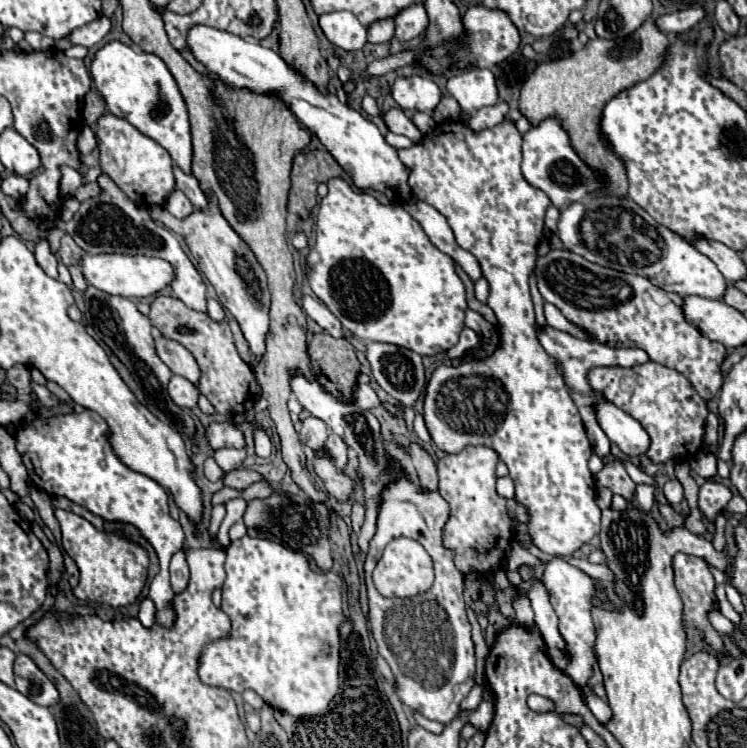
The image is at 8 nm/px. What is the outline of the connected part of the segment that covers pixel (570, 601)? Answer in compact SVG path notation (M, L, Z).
M559 557L552 559L545 565L543 584L547 588L551 606L559 616L561 636L567 642L569 668L565 668L565 674L577 686L585 686L589 682L589 678L593 676L593 664L591 664L591 606L593 606L593 598L595 598L595 586L591 586L591 578L585 572L581 572L579 568Z

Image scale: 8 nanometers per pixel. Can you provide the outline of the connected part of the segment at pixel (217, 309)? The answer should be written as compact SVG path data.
M213 298L207 300L207 316L209 316L211 320L215 320L215 322L223 322L223 320L225 320L225 314L223 314L221 304L219 304L217 300L213 300Z

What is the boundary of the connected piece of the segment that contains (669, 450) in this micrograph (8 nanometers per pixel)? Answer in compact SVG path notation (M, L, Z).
M647 362L633 368L595 368L589 372L589 384L615 406L631 414L645 428L651 444L646 452L654 464L689 462L701 452L707 422L707 402L697 396L697 390L681 372L665 368L657 362Z

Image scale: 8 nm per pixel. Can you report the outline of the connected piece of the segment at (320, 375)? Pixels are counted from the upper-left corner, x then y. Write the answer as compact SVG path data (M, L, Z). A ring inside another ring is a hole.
M315 334L309 344L309 356L317 382L329 394L349 402L359 374L359 360L351 342L329 334Z

